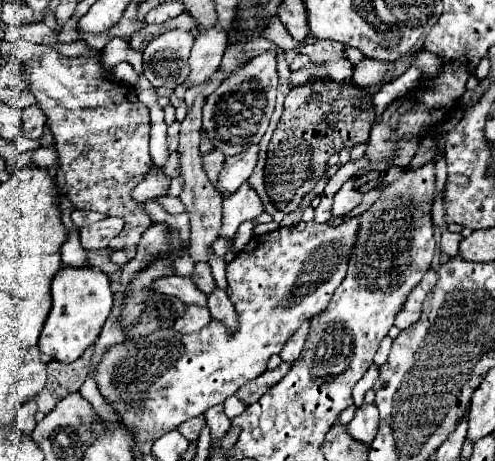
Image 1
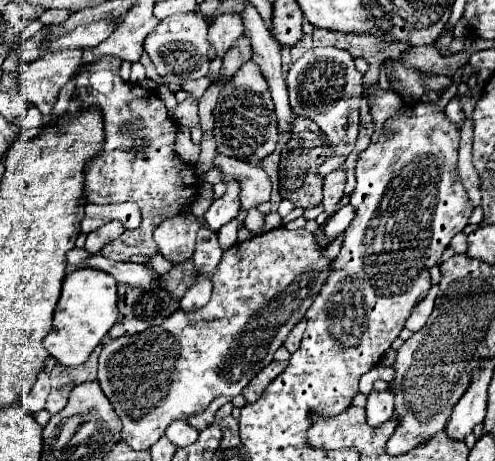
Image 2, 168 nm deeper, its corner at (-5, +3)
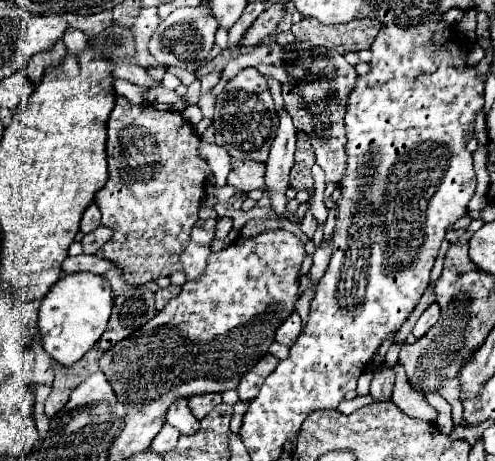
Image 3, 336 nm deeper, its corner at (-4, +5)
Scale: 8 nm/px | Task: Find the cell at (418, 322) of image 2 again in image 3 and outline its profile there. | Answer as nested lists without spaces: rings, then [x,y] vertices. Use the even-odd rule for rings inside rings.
[[[431,304],[431,306],[421,314],[421,318],[417,320],[417,324],[415,324],[415,328],[413,328],[413,336],[415,336],[415,338],[425,336],[425,334],[427,334],[427,330],[429,330],[431,326],[435,326],[435,324],[437,324],[439,316],[441,316],[439,304]]]

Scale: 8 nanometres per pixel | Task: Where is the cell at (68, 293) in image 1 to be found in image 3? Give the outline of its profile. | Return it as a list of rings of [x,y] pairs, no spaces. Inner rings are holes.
[[[91,272],[61,276],[45,294],[39,308],[39,334],[43,338],[45,352],[59,364],[75,364],[105,332],[111,308],[111,286],[103,276]]]

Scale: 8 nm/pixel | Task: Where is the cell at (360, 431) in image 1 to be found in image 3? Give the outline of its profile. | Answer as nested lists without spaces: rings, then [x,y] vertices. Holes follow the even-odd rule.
[[[379,366],[373,372],[373,380],[371,380],[371,396],[377,398],[379,402],[389,400],[391,392],[393,392],[393,382],[395,382],[395,372],[391,366]]]

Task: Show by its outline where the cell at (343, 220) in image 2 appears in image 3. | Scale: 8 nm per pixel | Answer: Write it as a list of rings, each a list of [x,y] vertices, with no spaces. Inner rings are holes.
[[[331,240],[329,242],[323,242],[317,250],[315,250],[315,254],[313,254],[313,266],[311,266],[311,270],[309,270],[309,286],[315,290],[317,288],[317,284],[319,284],[319,280],[321,280],[321,276],[325,274],[325,270],[327,270],[327,264],[329,264],[329,258],[331,258]]]

